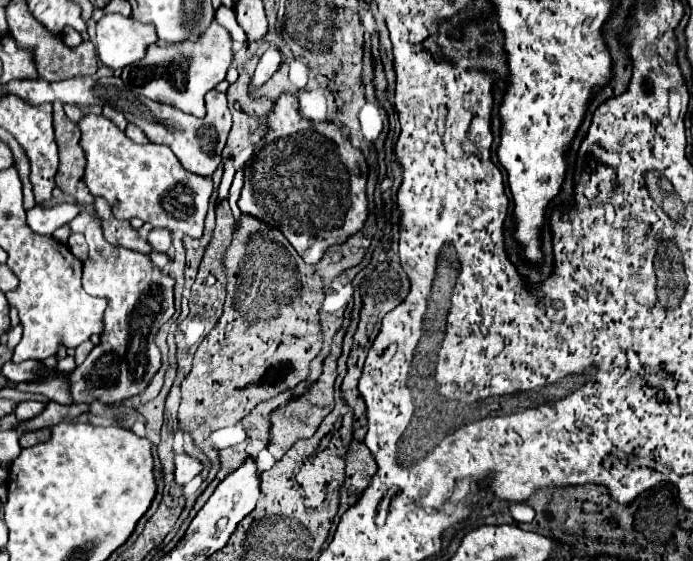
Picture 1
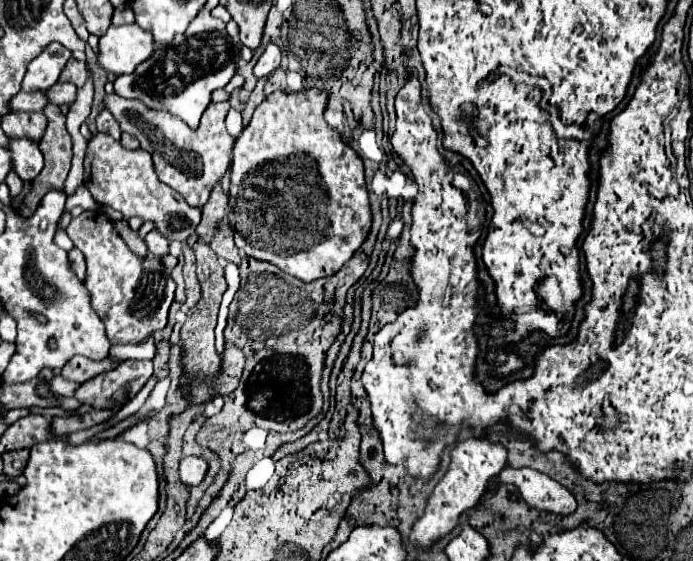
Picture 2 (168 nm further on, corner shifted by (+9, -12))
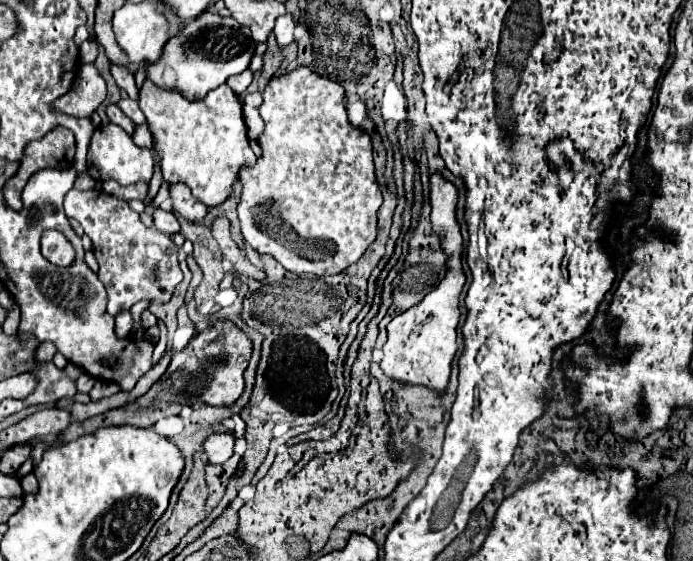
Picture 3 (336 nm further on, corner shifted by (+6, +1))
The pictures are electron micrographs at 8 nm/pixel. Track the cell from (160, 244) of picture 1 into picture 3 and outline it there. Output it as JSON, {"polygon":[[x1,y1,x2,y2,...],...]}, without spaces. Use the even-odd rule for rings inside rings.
{"polygon":[[157,209,153,213,153,219,155,219,155,227,167,235,173,235,173,233,179,233,179,221,177,221,177,215,171,213,171,211,165,211,165,209]]}

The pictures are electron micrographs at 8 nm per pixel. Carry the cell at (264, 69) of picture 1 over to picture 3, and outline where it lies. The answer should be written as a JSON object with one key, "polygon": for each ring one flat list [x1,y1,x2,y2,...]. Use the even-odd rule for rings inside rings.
{"polygon":[[285,13,283,17,277,19,277,25,275,25,275,37,277,37,277,43,281,47,287,47,295,41,293,37,293,31,295,31,295,23,293,23,293,15,291,13]]}

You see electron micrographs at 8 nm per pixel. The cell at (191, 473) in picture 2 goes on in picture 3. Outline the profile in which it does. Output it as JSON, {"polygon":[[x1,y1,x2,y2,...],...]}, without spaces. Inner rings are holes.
{"polygon":[[211,433,203,447,209,457,209,463,225,463,233,455,233,445,233,433]]}

